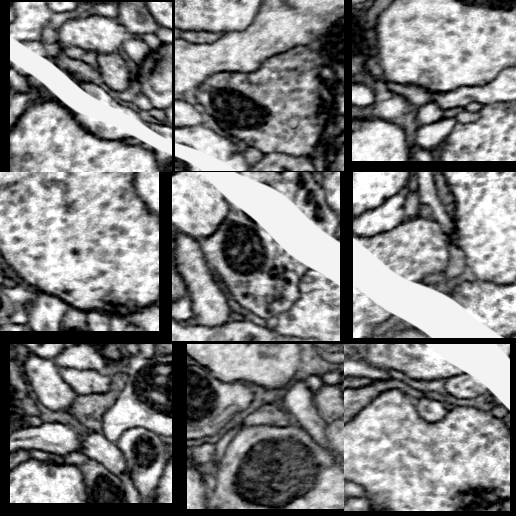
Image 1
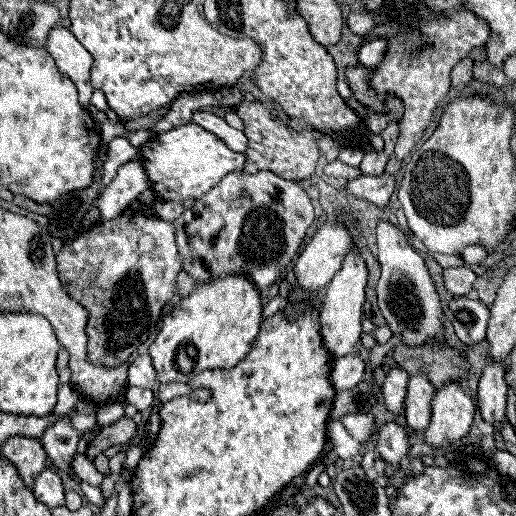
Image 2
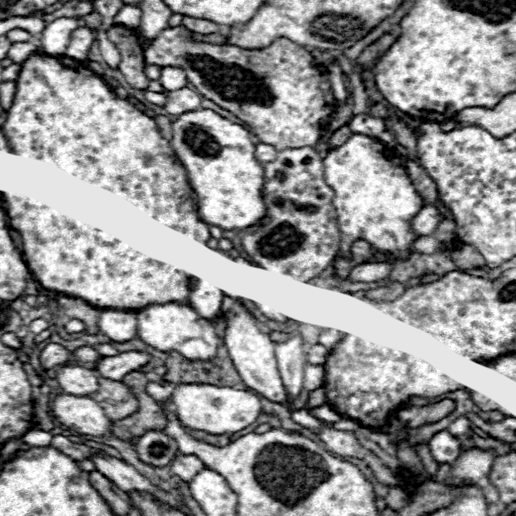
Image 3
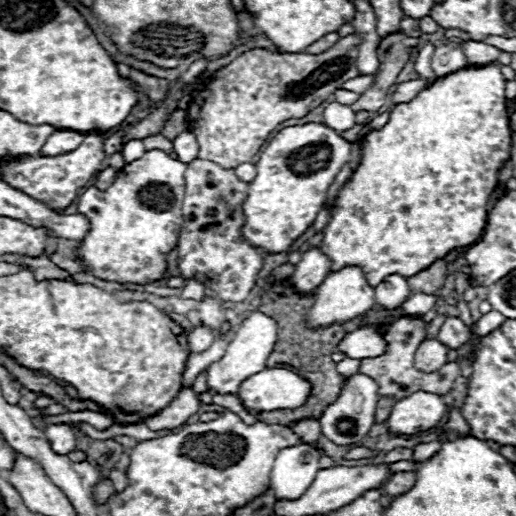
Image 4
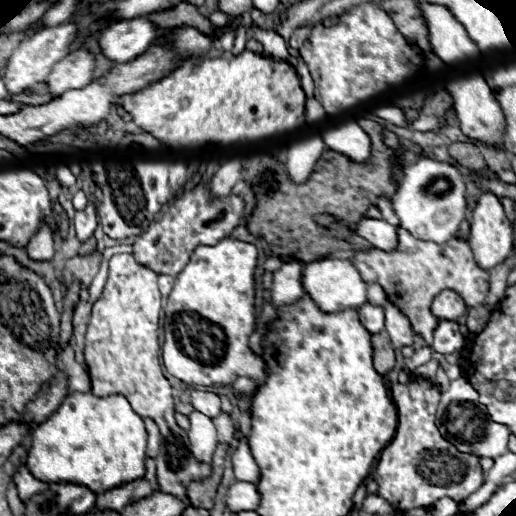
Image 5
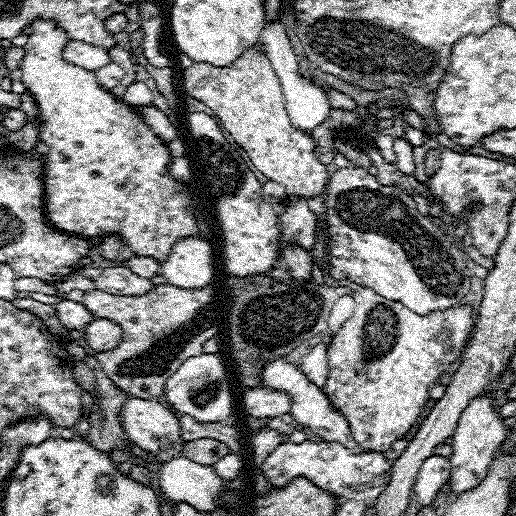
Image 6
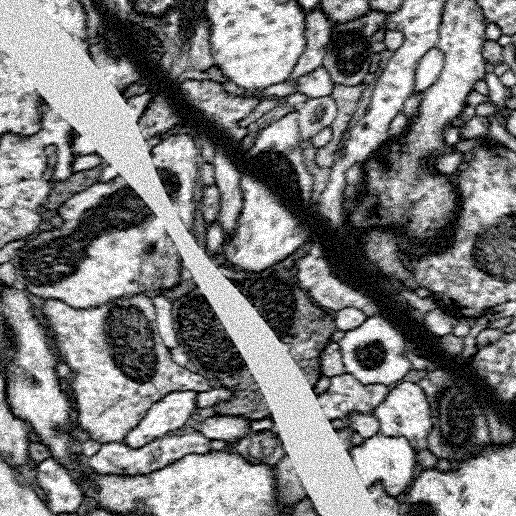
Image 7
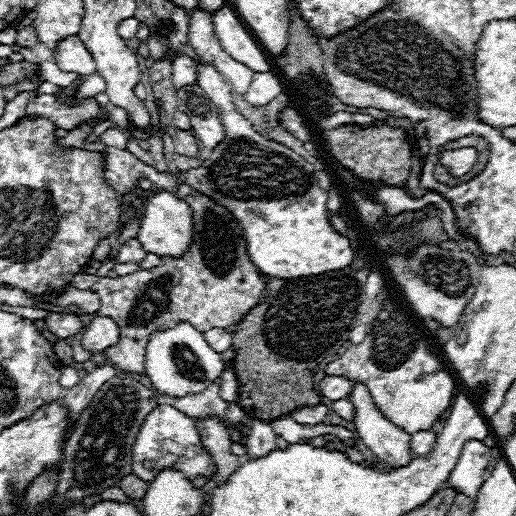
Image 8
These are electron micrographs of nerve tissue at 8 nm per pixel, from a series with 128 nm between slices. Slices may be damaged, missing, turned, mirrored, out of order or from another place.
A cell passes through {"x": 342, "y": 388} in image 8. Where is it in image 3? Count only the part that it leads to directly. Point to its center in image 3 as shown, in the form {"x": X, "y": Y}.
{"x": 222, "y": 411}

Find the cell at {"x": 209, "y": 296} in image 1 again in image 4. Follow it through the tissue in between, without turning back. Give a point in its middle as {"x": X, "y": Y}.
{"x": 250, "y": 347}

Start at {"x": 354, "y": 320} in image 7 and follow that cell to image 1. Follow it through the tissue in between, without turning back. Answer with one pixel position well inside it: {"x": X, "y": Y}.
{"x": 83, "y": 356}

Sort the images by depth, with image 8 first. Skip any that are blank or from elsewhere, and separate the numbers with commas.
8, 7, 6, 5, 4, 3, 2, 1

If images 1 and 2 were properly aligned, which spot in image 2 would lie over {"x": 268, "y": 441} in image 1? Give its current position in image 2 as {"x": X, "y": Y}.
{"x": 422, "y": 211}

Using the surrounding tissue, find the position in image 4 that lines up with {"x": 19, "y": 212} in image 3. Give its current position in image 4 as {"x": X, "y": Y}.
{"x": 488, "y": 193}

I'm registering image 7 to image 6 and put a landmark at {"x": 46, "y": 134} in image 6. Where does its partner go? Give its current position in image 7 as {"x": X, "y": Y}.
{"x": 465, "y": 144}

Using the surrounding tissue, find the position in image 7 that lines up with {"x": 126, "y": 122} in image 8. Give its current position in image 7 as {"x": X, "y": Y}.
{"x": 381, "y": 141}

